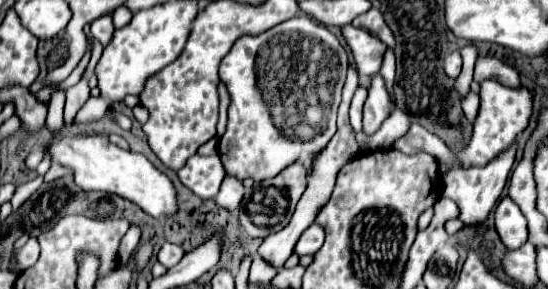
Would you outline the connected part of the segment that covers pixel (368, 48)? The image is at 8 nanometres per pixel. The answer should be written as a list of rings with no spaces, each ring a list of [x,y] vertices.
[[[351,24],[343,26],[341,30],[343,30],[343,38],[345,38],[345,42],[351,48],[351,54],[355,58],[357,72],[361,76],[363,74],[371,76],[371,74],[379,72],[387,46],[379,38],[375,38],[369,32],[365,32],[361,28],[355,28]]]

